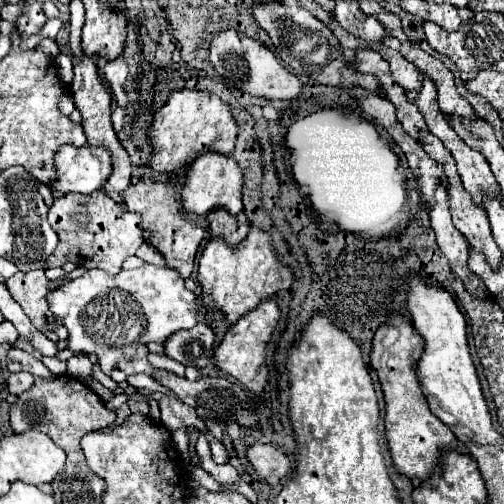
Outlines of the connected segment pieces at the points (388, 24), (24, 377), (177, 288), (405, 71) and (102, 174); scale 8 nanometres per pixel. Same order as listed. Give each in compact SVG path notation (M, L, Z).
M388 12L388 20L386 20L386 22L380 20L380 22L382 22L382 26L386 28L386 32L388 32L390 36L394 36L394 38L398 38L398 40L402 40L402 42L408 42L408 36L404 34L402 24L400 24L400 18L398 18L396 14Z
M18 372L18 374L10 374L6 380L6 388L10 394L22 394L28 388L32 388L34 384L34 376L30 372Z
M144 264L136 270L122 270L110 276L102 270L88 270L46 296L50 312L64 320L70 332L68 348L96 354L106 374L120 358L132 358L136 344L164 342L178 330L190 330L198 322L196 296L184 288L184 280L172 268Z
M382 44L382 58L388 60L394 80L396 80L406 92L422 88L422 80L420 80L418 68L416 68L414 64L410 64L408 60L404 60L404 58L400 56L400 52L390 50L390 48L386 48L386 46Z
M62 146L54 156L54 170L58 172L54 184L50 184L52 194L92 194L94 190L102 188L106 178L110 176L110 152L106 148L94 148L94 146Z

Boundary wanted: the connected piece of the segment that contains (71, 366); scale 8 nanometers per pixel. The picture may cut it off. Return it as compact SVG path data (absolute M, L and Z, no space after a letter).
M74 356L74 360L68 360L68 376L72 378L84 378L92 374L92 362L88 356Z

